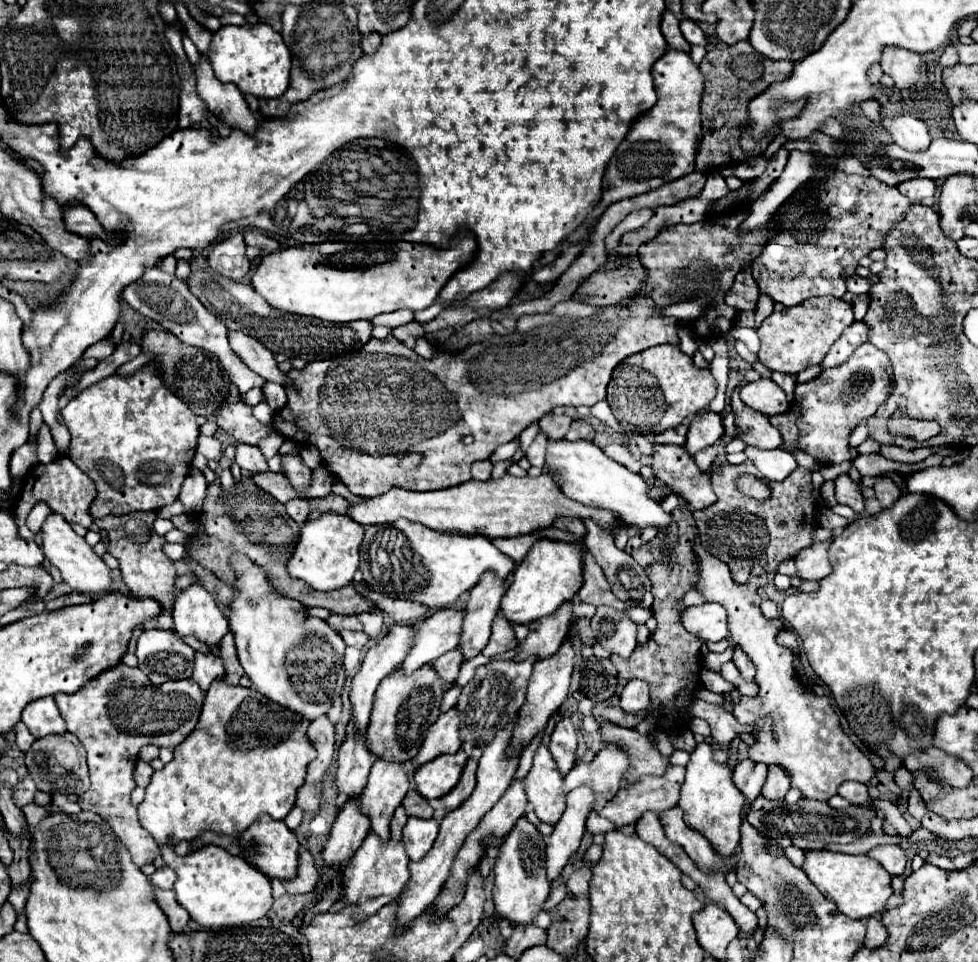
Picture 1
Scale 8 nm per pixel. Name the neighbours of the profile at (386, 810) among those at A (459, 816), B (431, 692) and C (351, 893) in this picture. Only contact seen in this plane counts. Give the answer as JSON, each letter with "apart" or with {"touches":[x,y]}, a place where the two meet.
{"A":"apart","B":{"touches":[390,761]},"C":{"touches":[379,838]}}

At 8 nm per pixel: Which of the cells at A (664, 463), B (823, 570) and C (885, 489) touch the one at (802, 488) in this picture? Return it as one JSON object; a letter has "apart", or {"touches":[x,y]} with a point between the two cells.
{"A":{"touches":[714,494]},"B":{"touches":[802,549]},"C":"apart"}

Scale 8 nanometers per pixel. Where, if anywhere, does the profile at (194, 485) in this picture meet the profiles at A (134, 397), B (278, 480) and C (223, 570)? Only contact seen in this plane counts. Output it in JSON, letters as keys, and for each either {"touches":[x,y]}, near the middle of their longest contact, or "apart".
{"A":{"touches":[184,481]},"B":"apart","C":{"touches":[202,506]}}

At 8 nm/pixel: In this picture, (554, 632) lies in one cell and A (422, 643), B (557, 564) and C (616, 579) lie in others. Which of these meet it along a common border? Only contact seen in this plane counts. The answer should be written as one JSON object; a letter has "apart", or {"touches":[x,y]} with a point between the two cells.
{"A":"apart","B":{"touches":[553,612]},"C":"apart"}

